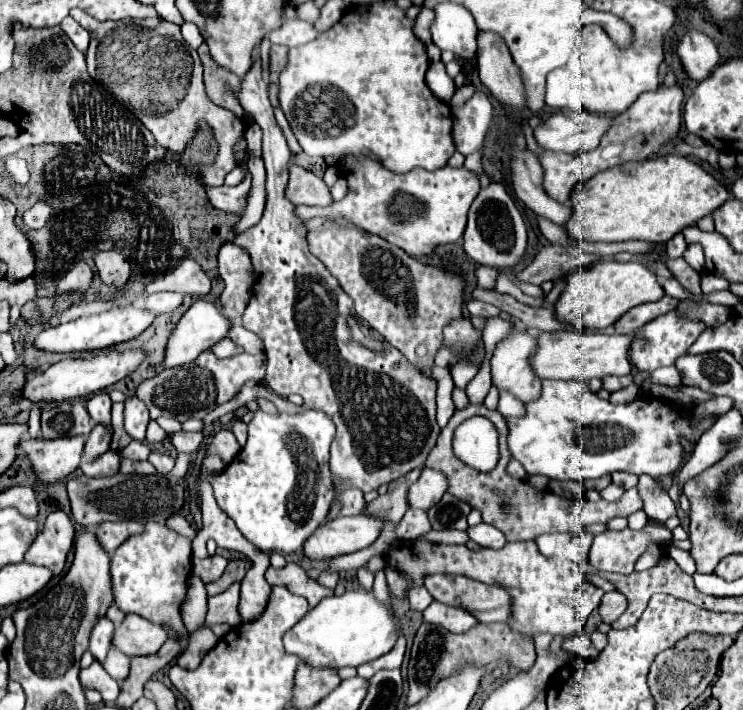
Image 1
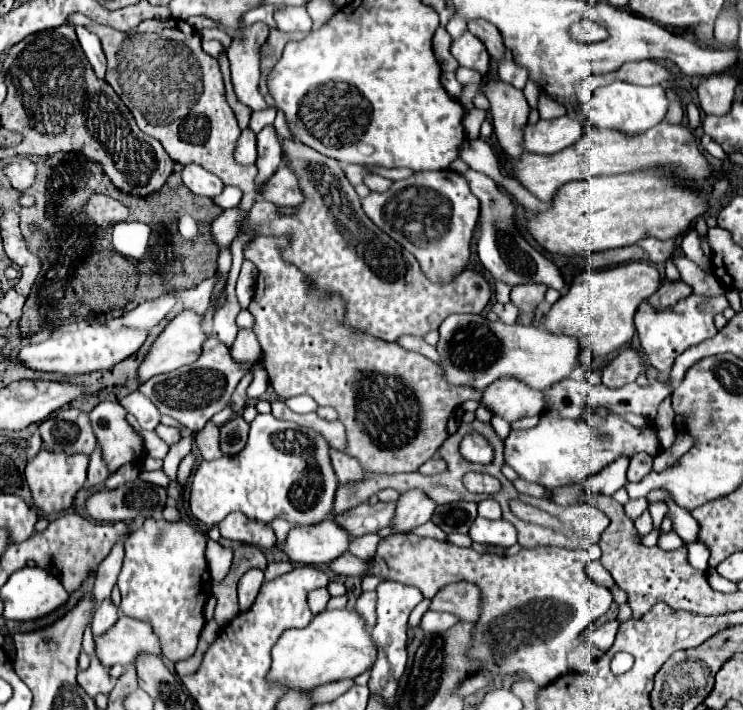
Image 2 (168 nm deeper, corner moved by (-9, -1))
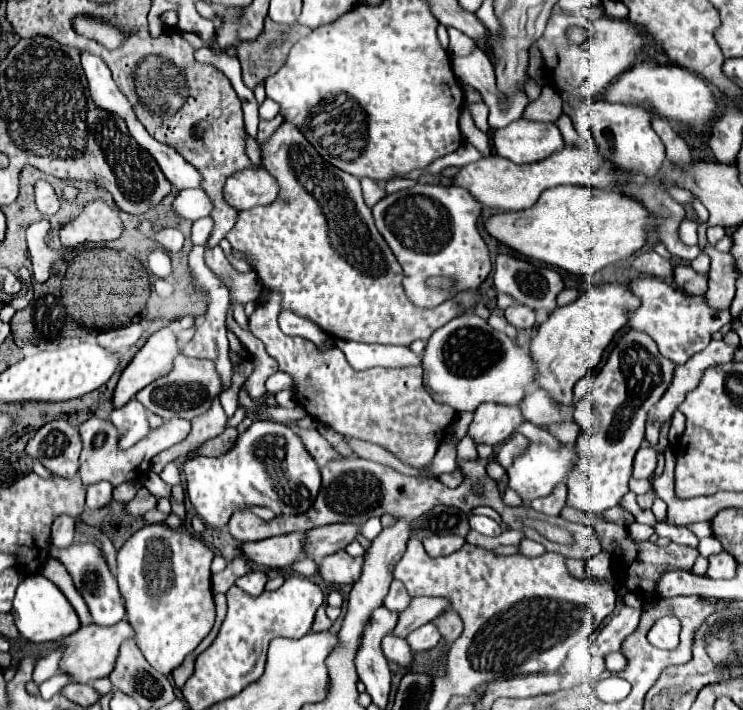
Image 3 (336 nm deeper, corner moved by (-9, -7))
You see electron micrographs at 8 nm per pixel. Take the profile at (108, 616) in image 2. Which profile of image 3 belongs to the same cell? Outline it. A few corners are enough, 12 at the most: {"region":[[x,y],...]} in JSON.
{"region":[[70,545],[50,555],[66,565],[96,625],[126,615],[102,553]]}

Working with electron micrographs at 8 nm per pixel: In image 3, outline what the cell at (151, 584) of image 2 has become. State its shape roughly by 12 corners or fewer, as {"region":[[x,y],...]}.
{"region":[[164,523],[118,551],[148,663],[172,673],[214,625],[214,551]]}

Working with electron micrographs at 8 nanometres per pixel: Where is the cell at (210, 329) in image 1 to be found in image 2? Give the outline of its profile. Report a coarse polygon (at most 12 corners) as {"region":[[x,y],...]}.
{"region":[[178,313],[138,367],[138,381],[198,359],[202,317]]}

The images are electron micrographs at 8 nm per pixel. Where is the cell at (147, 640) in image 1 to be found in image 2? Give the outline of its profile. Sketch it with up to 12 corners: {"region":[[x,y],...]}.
{"region":[[122,615],[94,635],[104,667],[128,665],[140,651],[160,655],[150,625]]}

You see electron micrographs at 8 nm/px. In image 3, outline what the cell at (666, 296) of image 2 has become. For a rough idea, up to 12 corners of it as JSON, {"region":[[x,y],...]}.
{"region":[[674,267],[676,287],[700,295],[708,289],[704,275],[692,267]]}

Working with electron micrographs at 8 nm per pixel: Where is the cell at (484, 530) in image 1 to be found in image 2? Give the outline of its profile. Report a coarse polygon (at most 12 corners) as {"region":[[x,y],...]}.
{"region":[[476,517],[472,541],[512,547],[516,527],[504,519]]}

